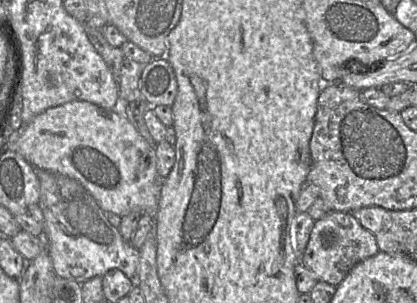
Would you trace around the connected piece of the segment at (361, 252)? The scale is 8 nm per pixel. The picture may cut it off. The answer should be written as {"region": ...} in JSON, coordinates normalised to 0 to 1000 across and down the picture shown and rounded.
{"region":[[[794,696],[753,733],[719,865],[758,908],[763,927],[811,944],[861,865],[909,832],[899,779],[839,703]]]}

